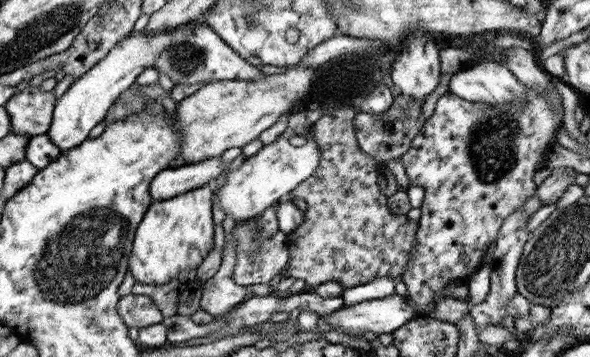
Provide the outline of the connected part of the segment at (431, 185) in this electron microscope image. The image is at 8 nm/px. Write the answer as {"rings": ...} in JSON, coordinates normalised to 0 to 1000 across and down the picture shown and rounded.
{"rings":[[[892,241],[892,255],[893,275],[886,286],[839,297],[793,286],[763,258],[753,263],[741,280],[734,319],[702,384],[693,423],[678,440],[695,518],[717,524],[722,535],[712,580],[712,630],[703,658],[703,692],[697,697],[697,731],[678,779],[690,804],[690,835],[714,871],[722,871],[722,882],[737,868],[741,843],[761,829],[754,810],[758,801],[792,796],[798,770],[822,737],[822,703],[829,697],[829,683],[841,675],[853,619],[908,541],[912,521],[903,490],[907,479],[927,468],[925,434],[942,398],[958,305],[951,263],[944,263],[944,297],[934,297],[934,286],[903,246]]]}

